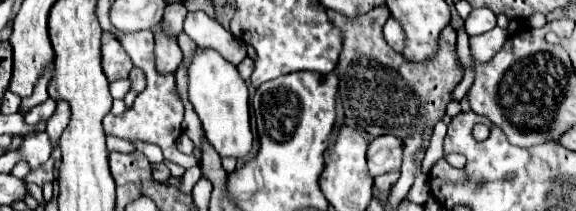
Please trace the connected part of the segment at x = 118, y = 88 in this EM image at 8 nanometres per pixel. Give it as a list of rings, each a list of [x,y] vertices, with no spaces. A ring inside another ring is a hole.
[[[123,79],[109,84],[109,90],[113,99],[124,99],[130,90],[129,79]]]

